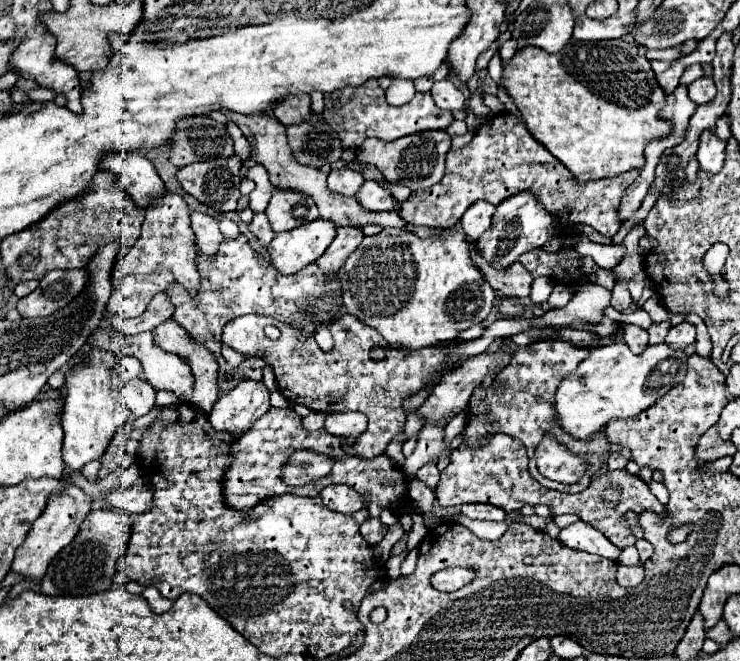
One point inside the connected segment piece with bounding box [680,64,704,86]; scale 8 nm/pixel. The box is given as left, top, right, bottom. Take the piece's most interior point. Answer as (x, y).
(692, 72)

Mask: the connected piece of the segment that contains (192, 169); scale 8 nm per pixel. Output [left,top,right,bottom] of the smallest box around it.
[176,156,242,210]

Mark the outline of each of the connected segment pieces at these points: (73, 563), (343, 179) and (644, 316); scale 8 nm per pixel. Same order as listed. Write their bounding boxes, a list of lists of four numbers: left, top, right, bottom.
[[42,510,130,596],[328,168,364,196],[604,305,652,329]]

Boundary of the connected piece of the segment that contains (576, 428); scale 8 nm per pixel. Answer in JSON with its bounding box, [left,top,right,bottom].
[556,340,688,438]

